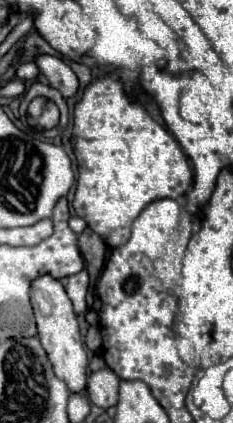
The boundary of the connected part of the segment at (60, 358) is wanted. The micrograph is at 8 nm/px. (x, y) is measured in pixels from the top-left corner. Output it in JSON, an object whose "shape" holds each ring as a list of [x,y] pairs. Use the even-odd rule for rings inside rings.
{"shape":[[[39,276],[31,284],[31,304],[35,310],[39,340],[53,364],[55,376],[67,384],[69,392],[83,392],[87,388],[87,354],[79,334],[79,324],[73,312],[73,304],[65,288],[61,286],[59,280],[51,280],[51,276]]]}

